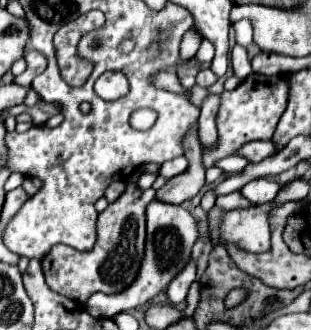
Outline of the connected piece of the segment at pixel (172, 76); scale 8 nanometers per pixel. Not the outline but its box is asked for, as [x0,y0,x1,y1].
[156,68,190,100]

